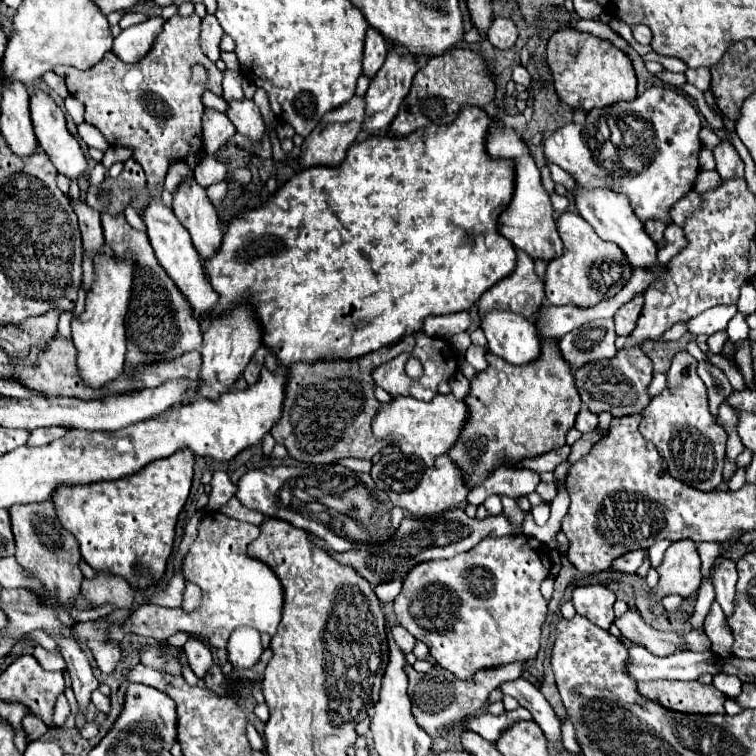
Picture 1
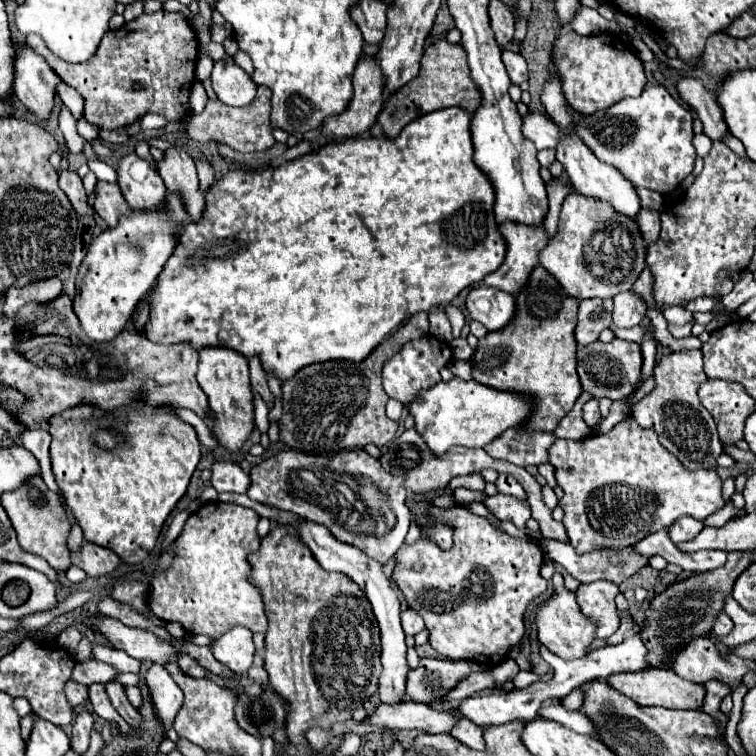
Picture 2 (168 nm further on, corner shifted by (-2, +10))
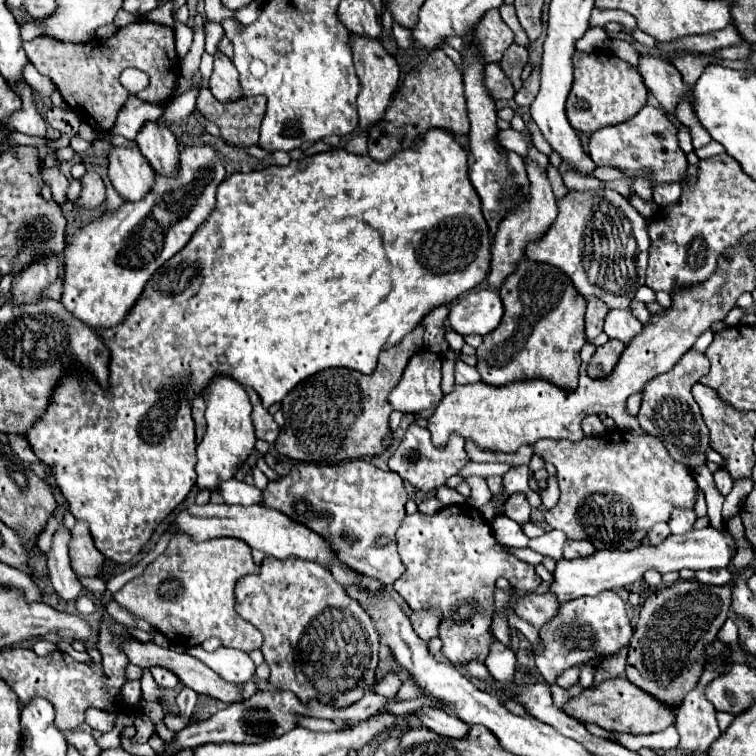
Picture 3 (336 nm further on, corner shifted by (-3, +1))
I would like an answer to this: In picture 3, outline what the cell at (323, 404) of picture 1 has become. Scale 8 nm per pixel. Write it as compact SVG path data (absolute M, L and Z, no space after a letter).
M416 326L400 344L384 350L370 376L348 368L328 368L302 380L282 400L286 424L276 440L276 450L282 456L310 464L338 464L342 460L382 454L386 450L382 440L390 432L388 416L392 414L388 394L400 382L412 354L422 350L422 334L424 328Z

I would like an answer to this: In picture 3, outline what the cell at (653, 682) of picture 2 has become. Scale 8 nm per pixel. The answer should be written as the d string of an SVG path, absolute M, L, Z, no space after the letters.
M620 676L614 680L604 680L600 684L592 684L590 688L582 690L578 696L570 698L562 710L586 724L586 722L594 722L598 726L602 726L604 730L610 732L628 732L628 734L652 734L652 732L662 732L664 728L672 726L676 722L676 710L672 710L670 706L664 706L662 702L656 702L656 698L650 698L650 694L642 694L636 686L632 686L632 682L628 682L628 678Z

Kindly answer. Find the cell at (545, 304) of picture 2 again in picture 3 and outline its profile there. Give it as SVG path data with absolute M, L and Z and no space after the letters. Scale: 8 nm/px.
M524 256L504 280L500 300L504 304L504 318L492 334L484 336L482 346L476 350L476 368L482 380L502 386L512 380L544 378L564 390L574 390L578 386L580 348L586 342L586 300L572 286L572 280L556 266Z

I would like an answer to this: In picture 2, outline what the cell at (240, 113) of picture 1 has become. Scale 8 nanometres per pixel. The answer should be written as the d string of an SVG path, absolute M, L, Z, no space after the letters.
M233 37L225 39L223 47L225 47L225 51L227 51L229 57L223 59L223 61L215 61L215 67L213 67L213 73L211 73L213 91L217 93L217 99L223 101L225 105L231 105L231 107L247 107L255 99L257 85L231 59L231 55L237 53L237 49L239 49L235 45L235 39Z

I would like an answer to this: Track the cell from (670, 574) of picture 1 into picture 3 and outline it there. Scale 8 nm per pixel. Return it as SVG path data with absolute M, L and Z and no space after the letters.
M676 508L676 510L672 510L672 514L670 514L668 526L670 526L672 534L684 534L684 532L690 532L690 530L692 530L694 522L696 522L696 512L694 512L694 510Z

